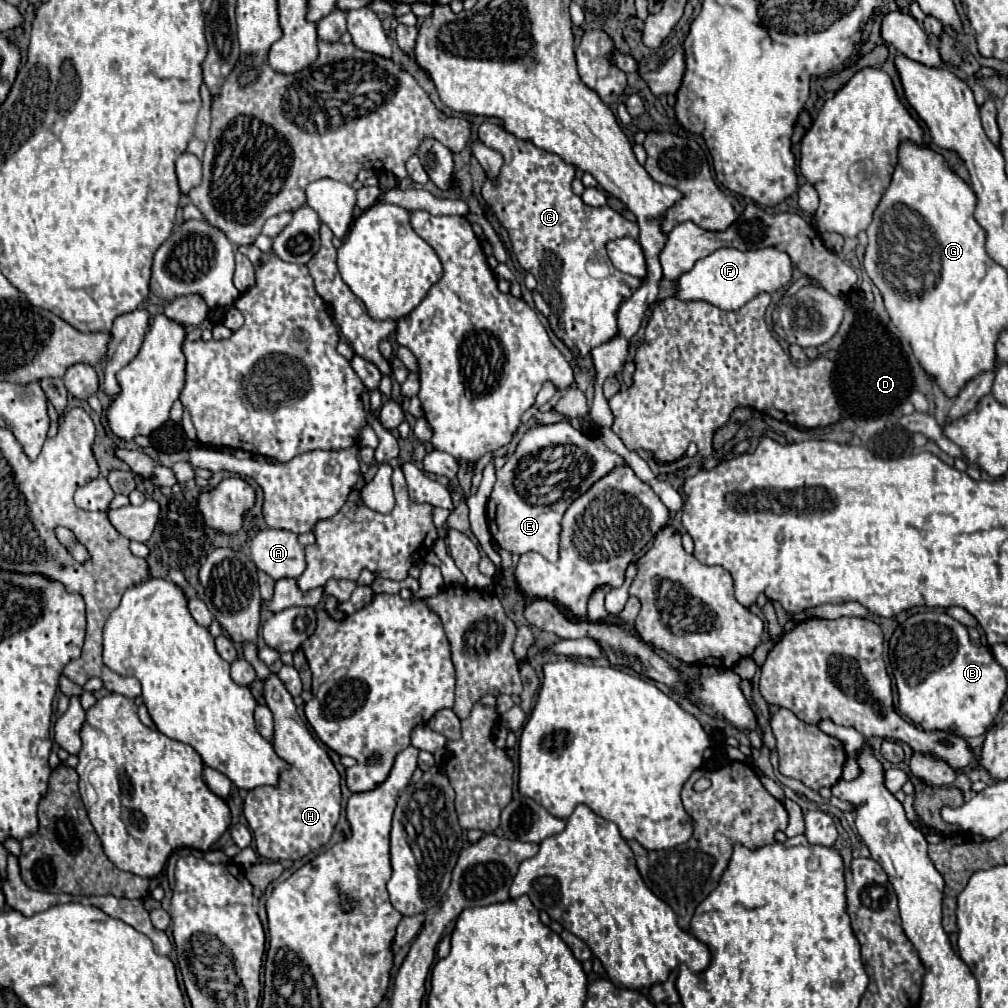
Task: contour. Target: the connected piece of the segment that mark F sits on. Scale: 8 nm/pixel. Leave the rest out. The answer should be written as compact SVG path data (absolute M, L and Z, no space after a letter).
M720 248L700 258L688 272L676 280L674 296L678 300L704 300L722 310L738 310L760 292L774 292L786 286L792 278L792 262L786 254L774 248L740 252L734 248Z

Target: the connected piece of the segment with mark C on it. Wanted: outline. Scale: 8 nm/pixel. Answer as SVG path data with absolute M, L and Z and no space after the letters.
M490 122L480 124L478 136L488 148L500 152L504 158L504 164L500 168L496 182L492 182L492 180L484 182L482 198L492 208L492 212L496 214L500 224L506 228L520 266L526 272L530 272L538 282L536 290L532 292L534 304L550 320L554 334L574 354L586 356L592 348L614 338L614 334L618 332L616 316L618 316L620 304L624 300L628 300L630 294L634 294L634 290L642 284L642 280L616 270L612 266L610 258L606 256L608 240L624 238L624 236L636 238L638 226L636 226L636 222L630 222L624 216L620 216L618 212L614 212L610 206L592 208L592 206L584 204L582 198L572 192L572 180L574 180L576 168L570 164L564 164L558 154L536 148L528 140L524 142L520 138L514 138L512 134L506 134L506 130L502 130L500 126L490 124Z

